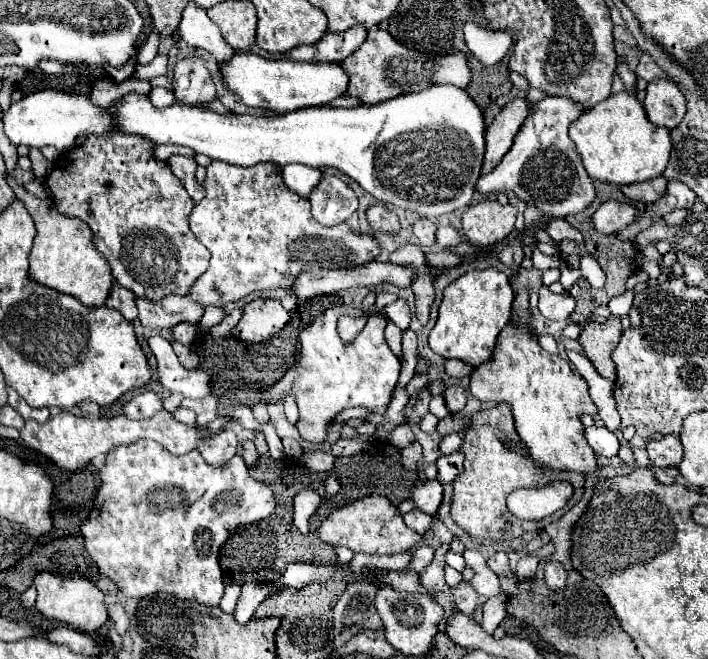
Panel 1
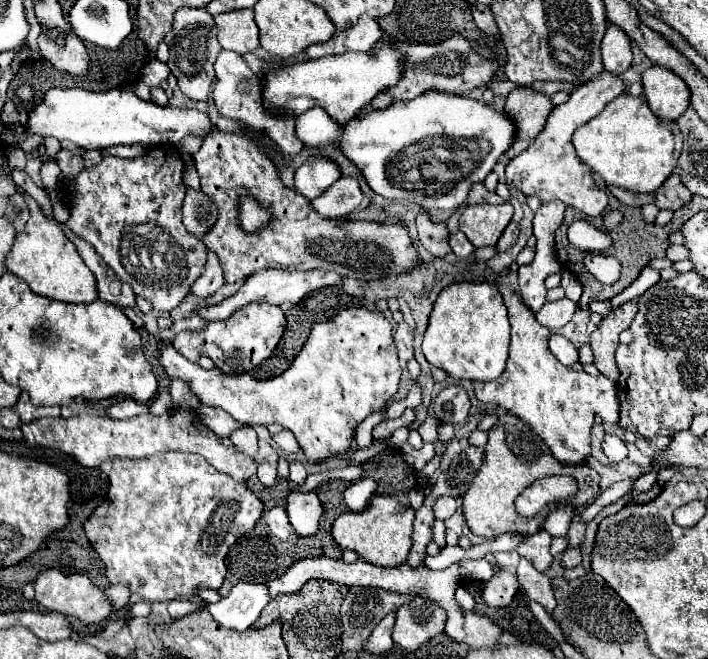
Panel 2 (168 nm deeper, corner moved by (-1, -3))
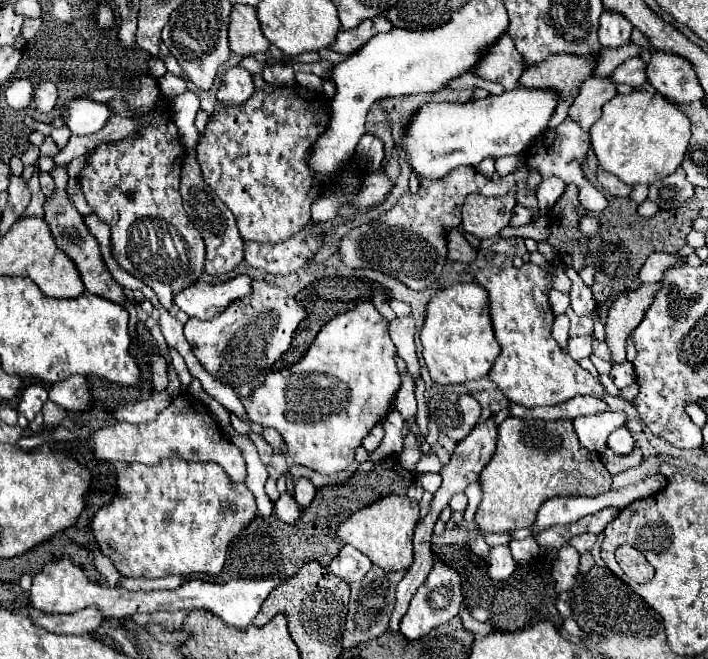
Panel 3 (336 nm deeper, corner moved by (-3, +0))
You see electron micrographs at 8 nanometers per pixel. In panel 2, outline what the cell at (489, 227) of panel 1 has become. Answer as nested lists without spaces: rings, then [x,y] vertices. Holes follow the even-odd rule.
[[[509,202],[501,206],[477,204],[467,206],[459,218],[459,230],[469,238],[475,248],[497,244],[501,232],[513,218],[513,206]]]

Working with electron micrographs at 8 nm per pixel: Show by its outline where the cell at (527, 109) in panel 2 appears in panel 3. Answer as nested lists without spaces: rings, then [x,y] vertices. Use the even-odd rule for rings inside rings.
[[[551,55],[541,65],[529,67],[519,77],[519,85],[527,89],[555,89],[559,93],[557,97],[557,109],[551,115],[549,127],[555,129],[569,111],[569,105],[579,93],[579,85],[591,75],[595,65],[595,59],[581,59],[575,55]]]

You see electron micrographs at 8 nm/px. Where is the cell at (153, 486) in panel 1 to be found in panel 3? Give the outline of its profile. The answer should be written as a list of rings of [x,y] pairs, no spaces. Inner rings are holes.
[[[171,457],[163,459],[159,465],[129,463],[117,475],[117,495],[109,505],[95,513],[91,529],[101,553],[109,557],[115,569],[119,569],[125,577],[157,579],[173,573],[219,575],[227,559],[229,543],[255,519],[255,513],[257,505],[253,493],[245,483],[229,481],[221,465]]]

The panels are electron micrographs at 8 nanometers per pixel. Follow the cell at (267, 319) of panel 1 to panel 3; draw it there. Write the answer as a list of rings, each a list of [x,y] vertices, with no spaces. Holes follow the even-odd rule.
[[[253,279],[253,293],[237,299],[221,315],[211,321],[189,319],[185,323],[185,339],[201,365],[219,381],[231,385],[239,395],[259,387],[271,367],[291,345],[293,331],[305,317],[305,309],[283,289]]]

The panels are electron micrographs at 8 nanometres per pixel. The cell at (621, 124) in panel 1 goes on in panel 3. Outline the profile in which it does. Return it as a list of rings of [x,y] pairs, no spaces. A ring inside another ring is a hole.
[[[633,91],[631,95],[617,93],[603,105],[599,121],[589,129],[589,137],[591,149],[605,171],[617,175],[627,185],[653,185],[681,165],[691,131],[687,115],[683,115],[677,105],[659,93]]]

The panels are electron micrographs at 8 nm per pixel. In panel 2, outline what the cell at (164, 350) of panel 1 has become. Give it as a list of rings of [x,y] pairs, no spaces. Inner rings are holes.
[[[353,308],[349,310],[349,314],[337,314],[337,318],[329,322],[315,324],[303,350],[297,354],[293,364],[281,376],[269,380],[257,380],[249,374],[225,376],[217,372],[217,368],[203,370],[199,364],[193,364],[179,356],[171,344],[161,346],[161,364],[169,376],[183,378],[191,386],[193,394],[201,400],[201,404],[219,406],[225,412],[229,412],[237,422],[247,426],[279,424],[283,428],[289,428],[295,434],[309,464],[319,464],[331,456],[345,454],[351,446],[355,428],[369,414],[381,410],[387,404],[387,400],[391,400],[397,394],[401,380],[401,364],[393,342],[391,322],[381,312],[371,312],[367,308]]]

